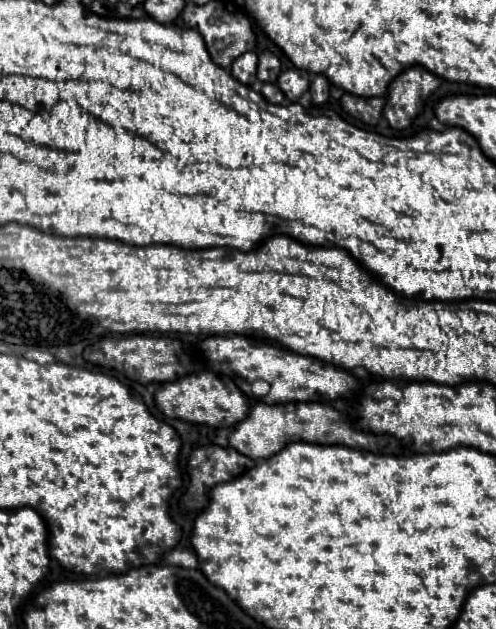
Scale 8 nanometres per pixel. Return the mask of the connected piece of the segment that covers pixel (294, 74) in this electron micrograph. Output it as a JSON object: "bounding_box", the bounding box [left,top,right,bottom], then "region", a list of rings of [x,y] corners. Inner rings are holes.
{"bounding_box":[278,69,310,103],"region":[[[288,69],[278,77],[278,87],[282,89],[284,97],[292,103],[296,103],[298,97],[308,91],[308,85],[310,79],[308,79],[308,71],[304,69]]]}

